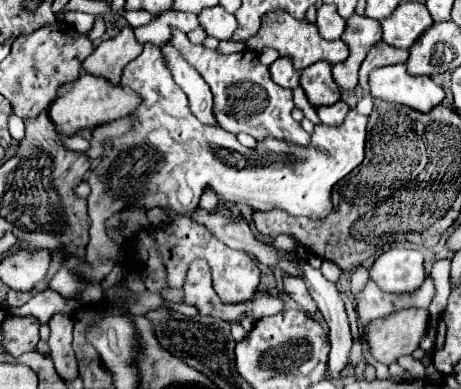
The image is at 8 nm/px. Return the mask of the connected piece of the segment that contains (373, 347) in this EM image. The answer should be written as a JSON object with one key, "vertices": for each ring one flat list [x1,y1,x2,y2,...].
{"vertices":[[423,309,397,311,389,317,369,321,363,327,363,341,379,363,395,363,403,355,411,355,427,327,429,313]]}

